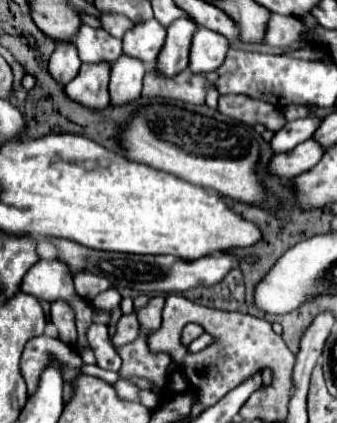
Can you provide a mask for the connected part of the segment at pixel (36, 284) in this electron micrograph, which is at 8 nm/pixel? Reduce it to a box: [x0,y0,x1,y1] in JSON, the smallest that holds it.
[21,259,95,349]

